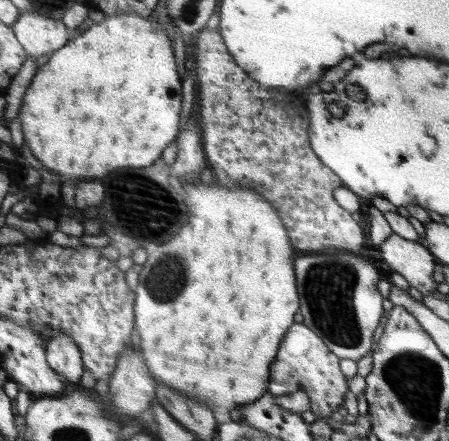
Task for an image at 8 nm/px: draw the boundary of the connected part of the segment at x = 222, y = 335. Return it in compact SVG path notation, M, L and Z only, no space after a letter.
M194 181L182 182L182 186L184 193L186 193L188 223L182 229L181 223L176 223L164 235L144 239L149 256L146 262L142 264L142 271L139 273L140 283L136 287L136 291L138 291L138 307L134 307L134 311L138 311L136 338L142 351L142 358L146 361L146 367L158 383L174 387L182 395L188 395L188 399L200 399L200 401L212 399L216 403L216 407L234 409L238 405L246 405L246 403L257 401L262 394L267 393L269 382L266 383L266 381L270 379L270 365L272 365L272 361L278 353L282 337L286 335L288 327L294 325L292 315L298 313L298 293L296 293L296 281L294 281L294 269L292 269L292 253L294 251L292 251L290 239L286 235L286 229L282 227L282 221L276 215L276 211L270 207L270 203L266 203L252 189L242 189L242 187L228 189L221 183L218 183L218 185L204 185L204 183L196 185Z

